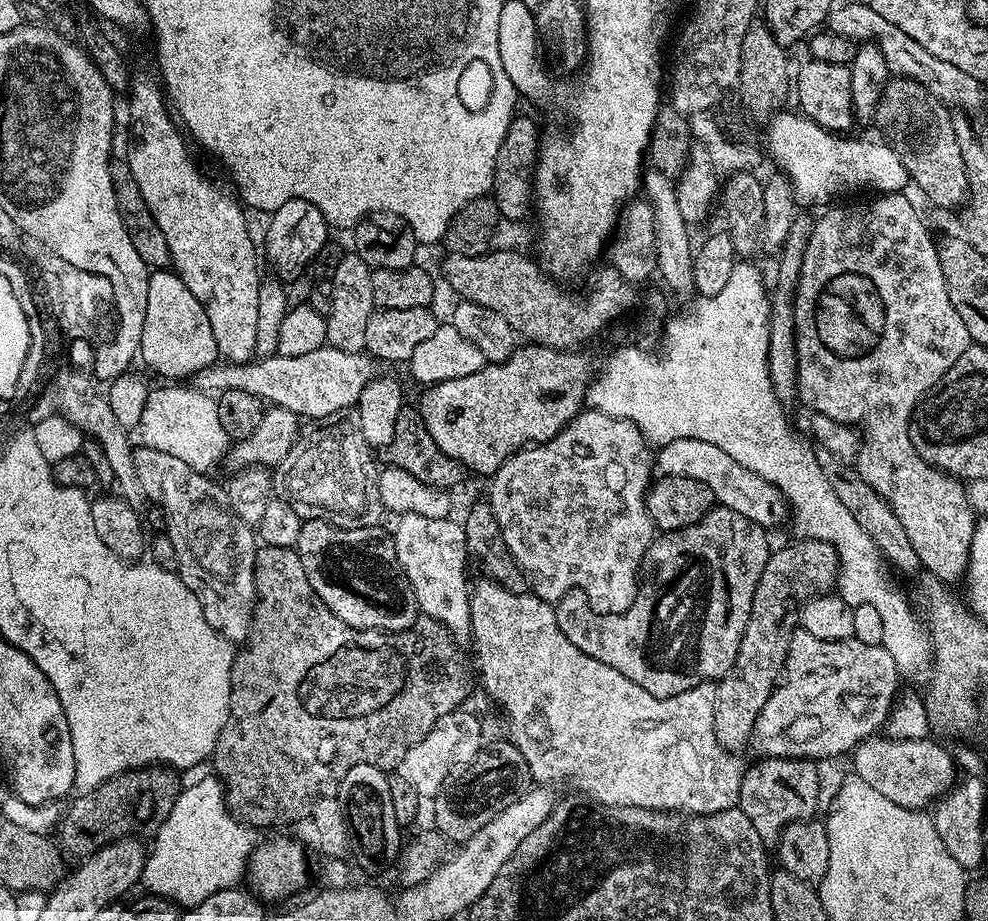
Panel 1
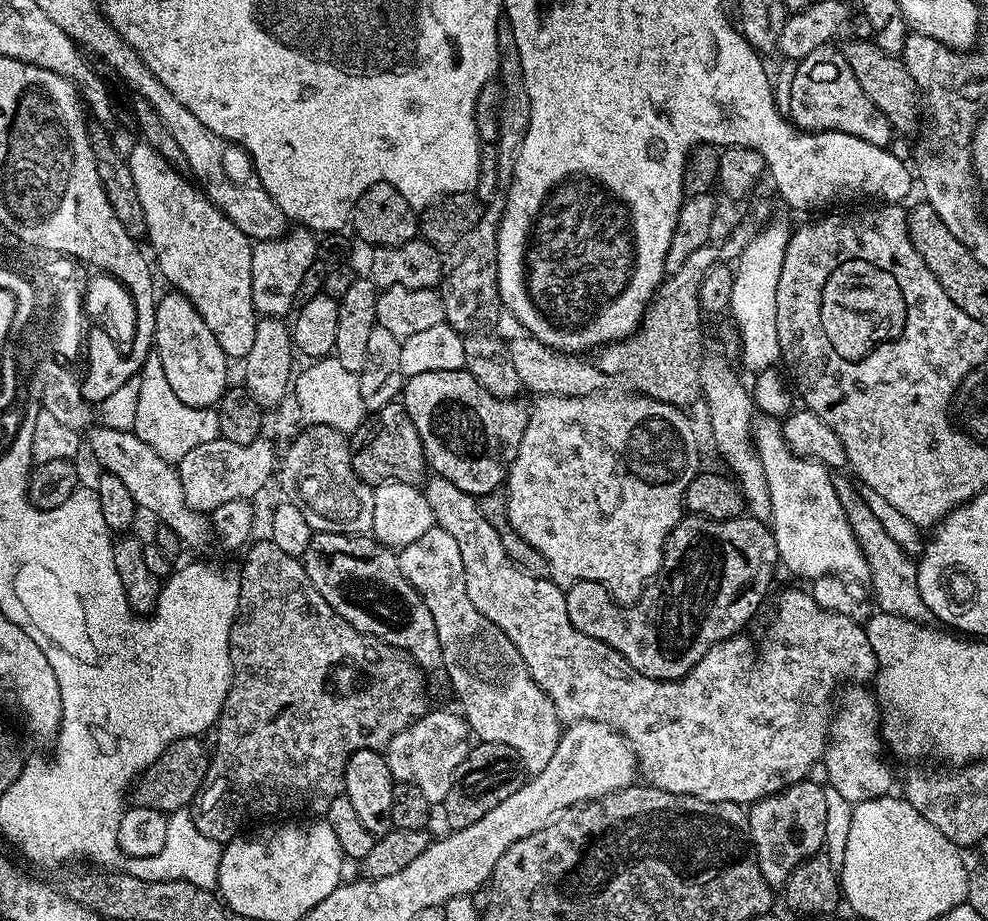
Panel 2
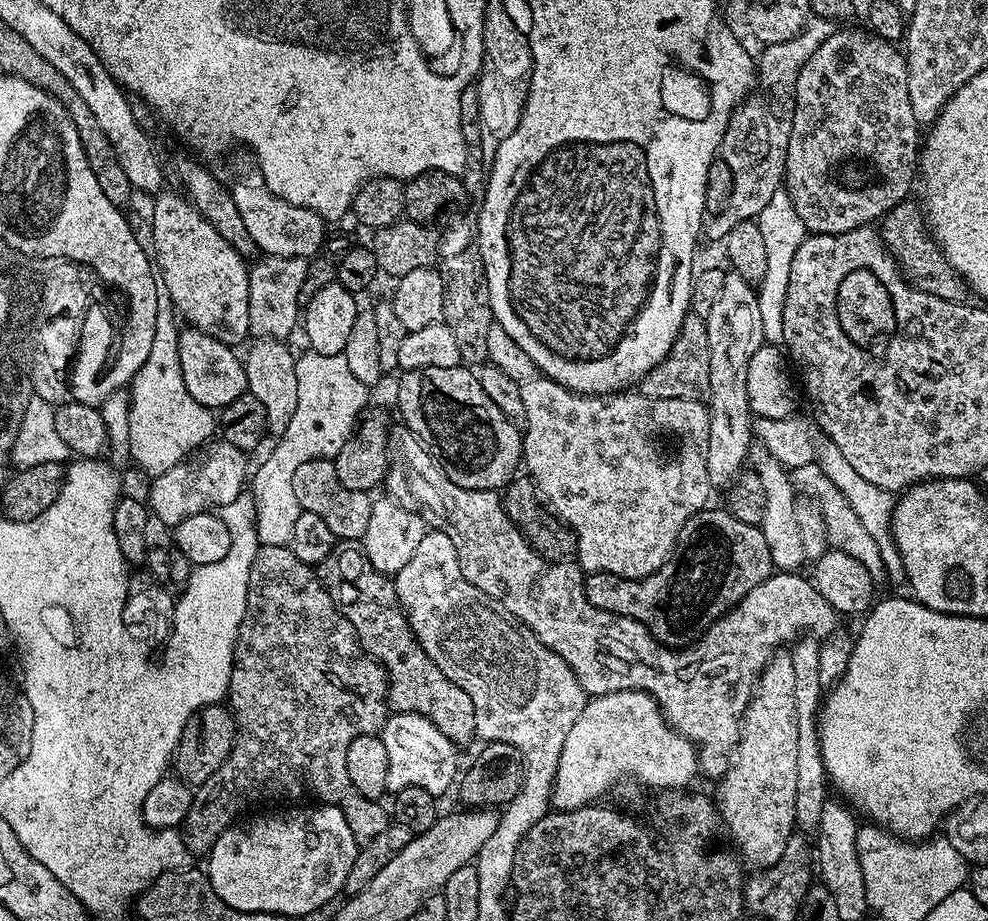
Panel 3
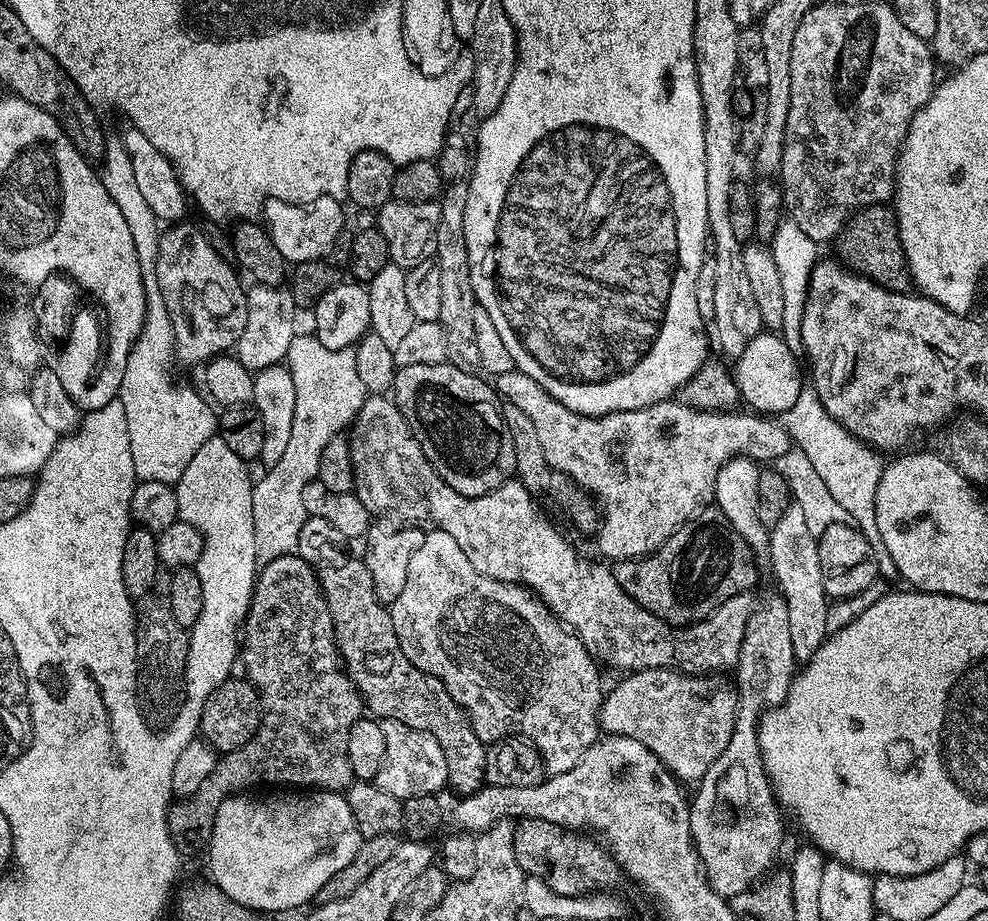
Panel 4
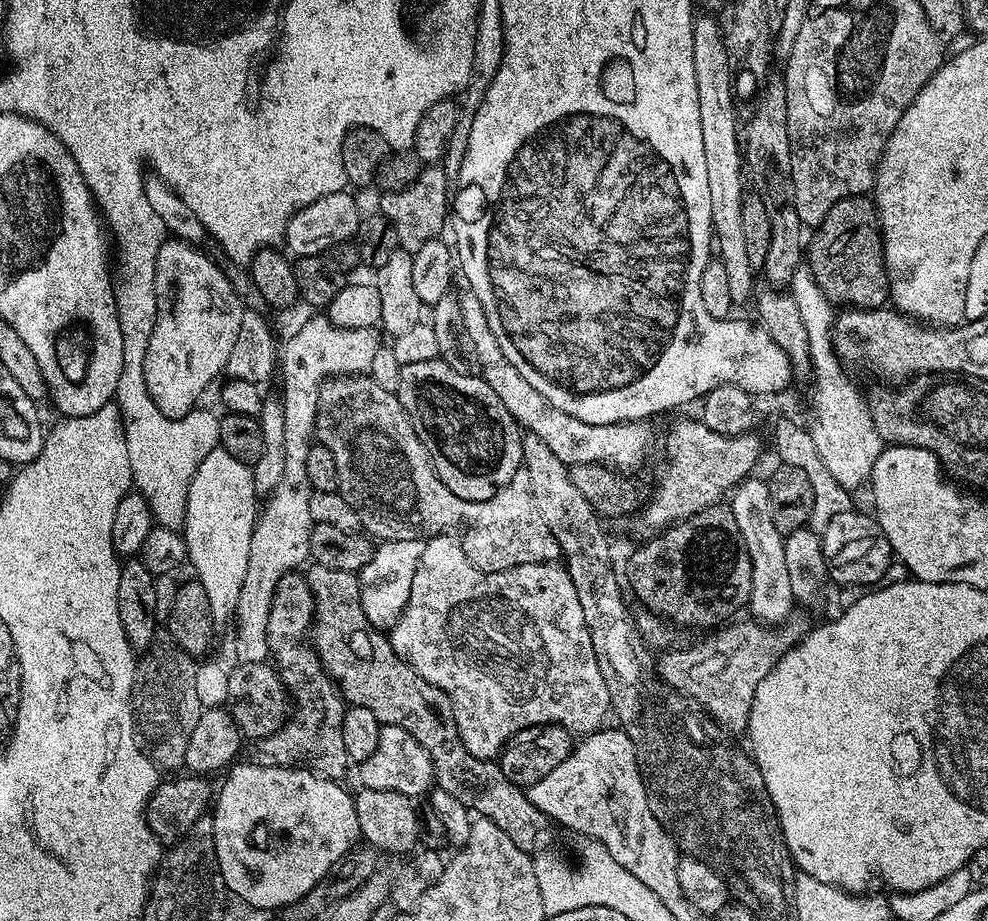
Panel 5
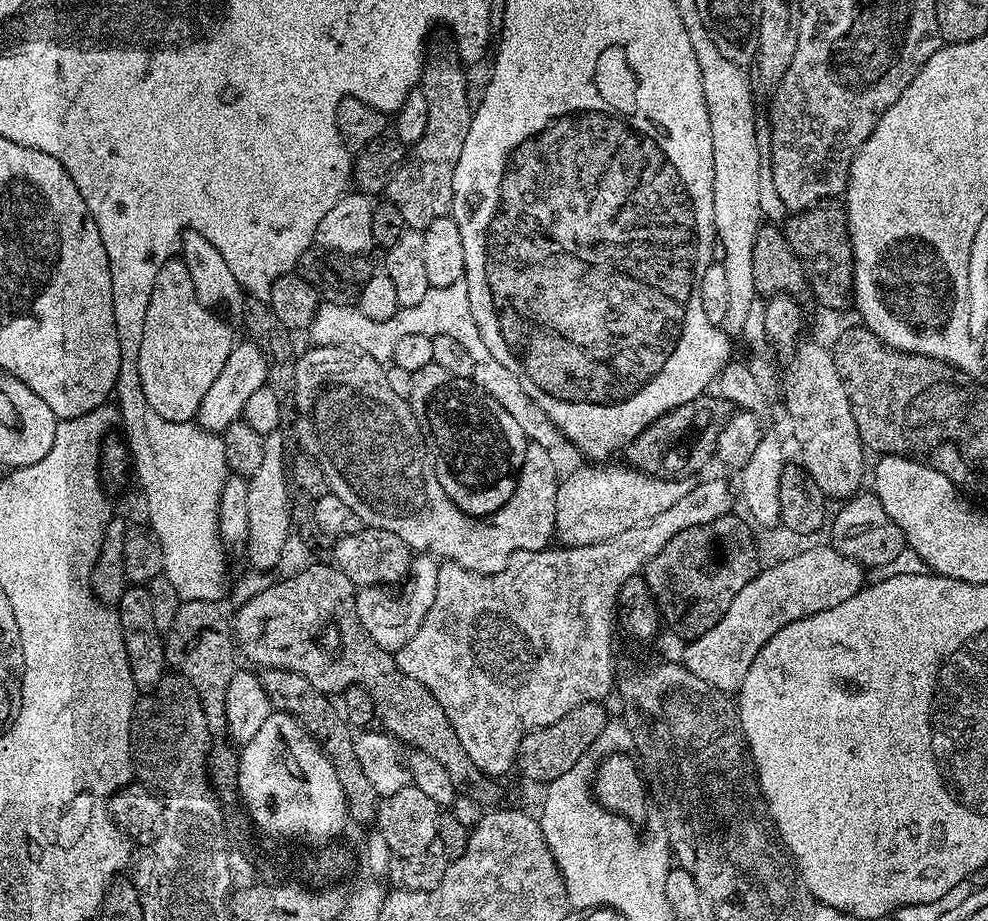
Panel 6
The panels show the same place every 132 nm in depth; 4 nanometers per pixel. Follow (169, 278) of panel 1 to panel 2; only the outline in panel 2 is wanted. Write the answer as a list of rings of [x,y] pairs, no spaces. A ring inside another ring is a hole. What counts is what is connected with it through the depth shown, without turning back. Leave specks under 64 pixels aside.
[[[178,291],[169,293],[165,297],[163,295],[156,305],[154,355],[162,358],[166,382],[170,382],[170,390],[178,394],[187,408],[211,409],[220,403],[230,384],[226,364],[228,357],[192,303]]]

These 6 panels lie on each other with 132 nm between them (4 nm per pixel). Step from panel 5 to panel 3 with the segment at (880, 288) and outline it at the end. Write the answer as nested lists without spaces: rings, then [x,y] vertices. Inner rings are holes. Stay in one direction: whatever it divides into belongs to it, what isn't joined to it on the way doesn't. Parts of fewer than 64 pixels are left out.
[[[905,202],[894,206],[879,221],[878,231],[885,251],[892,256],[892,261],[913,288],[955,304],[963,304],[969,299],[968,285],[950,266],[950,262],[946,262],[946,258],[929,233],[923,211],[917,205],[915,208],[912,202]]]

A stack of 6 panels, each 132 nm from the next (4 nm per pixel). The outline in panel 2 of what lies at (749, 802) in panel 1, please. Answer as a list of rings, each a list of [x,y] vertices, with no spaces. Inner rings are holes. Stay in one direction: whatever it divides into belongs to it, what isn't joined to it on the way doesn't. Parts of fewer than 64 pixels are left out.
[[[812,778],[799,780],[797,784],[787,785],[783,790],[773,791],[765,795],[763,800],[757,800],[747,809],[748,833],[752,839],[752,847],[756,850],[758,866],[762,870],[762,878],[773,890],[783,889],[793,870],[801,860],[809,860],[824,848],[826,838],[826,794],[821,785],[816,785]]]

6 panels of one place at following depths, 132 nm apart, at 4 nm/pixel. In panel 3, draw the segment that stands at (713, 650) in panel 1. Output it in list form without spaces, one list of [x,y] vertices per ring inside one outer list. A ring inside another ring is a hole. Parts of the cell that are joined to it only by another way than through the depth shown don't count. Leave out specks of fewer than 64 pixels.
[[[711,508],[688,519],[678,534],[668,561],[654,574],[641,580],[623,580],[614,574],[589,572],[583,577],[584,597],[598,610],[612,612],[615,616],[629,616],[642,622],[648,627],[649,634],[665,646],[684,646],[695,641],[719,616],[740,603],[747,592],[754,590],[754,586],[766,582],[766,578],[774,571],[762,528],[738,522],[738,518],[734,518],[727,510],[719,512]]]

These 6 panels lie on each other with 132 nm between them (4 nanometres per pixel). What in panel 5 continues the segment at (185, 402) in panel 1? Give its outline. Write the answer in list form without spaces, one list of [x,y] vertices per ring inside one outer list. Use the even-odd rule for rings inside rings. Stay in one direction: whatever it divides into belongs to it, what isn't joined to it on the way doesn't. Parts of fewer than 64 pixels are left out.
[[[148,324],[150,330],[136,330],[136,338],[140,340],[140,352],[132,358],[132,340],[122,340],[122,374],[118,374],[118,386],[114,403],[120,408],[124,433],[126,434],[126,454],[130,458],[130,470],[135,491],[141,492],[152,511],[152,519],[159,527],[183,529],[186,518],[186,502],[190,494],[190,482],[202,466],[202,458],[210,454],[220,442],[220,422],[217,413],[193,411],[180,420],[166,418],[154,406],[150,394],[146,390],[146,378],[144,377],[144,359],[146,358],[146,346],[150,342],[150,334],[156,324]]]

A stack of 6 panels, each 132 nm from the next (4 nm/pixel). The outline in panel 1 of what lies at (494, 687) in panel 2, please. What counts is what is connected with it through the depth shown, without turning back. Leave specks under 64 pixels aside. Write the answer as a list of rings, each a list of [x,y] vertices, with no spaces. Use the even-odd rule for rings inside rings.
[[[403,513],[396,524],[396,532],[391,533],[394,542],[394,550],[398,554],[398,562],[414,590],[416,605],[425,616],[432,616],[457,641],[467,641],[472,635],[472,615],[470,614],[470,580],[468,584],[468,564],[470,565],[470,553],[464,525],[456,518],[422,518],[422,514]]]

